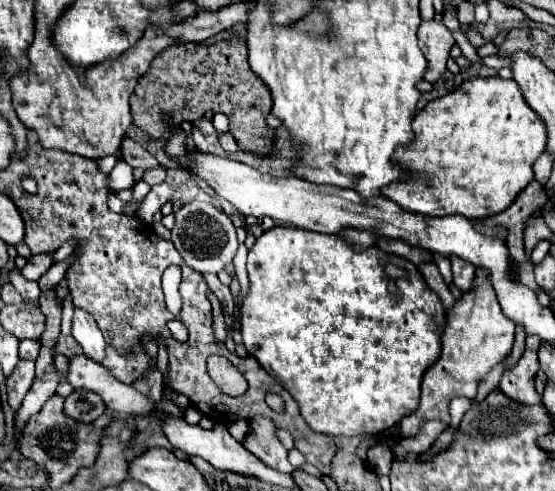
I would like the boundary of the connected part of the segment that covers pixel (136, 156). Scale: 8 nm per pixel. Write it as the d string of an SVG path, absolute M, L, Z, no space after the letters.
M127 135L121 144L120 156L132 168L148 170L155 167L162 167L156 158L143 148L142 145L135 142Z

